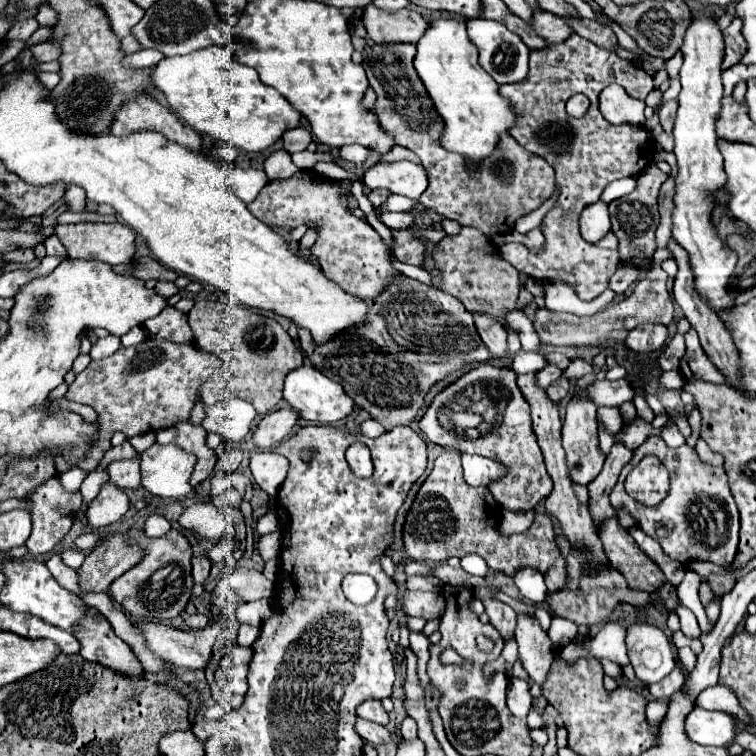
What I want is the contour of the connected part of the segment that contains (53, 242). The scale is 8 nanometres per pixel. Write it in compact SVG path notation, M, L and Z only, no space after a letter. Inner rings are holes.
M52 234L52 236L48 236L46 240L44 240L44 246L46 246L46 252L52 256L52 254L58 254L58 256L66 256L66 250L64 250L64 246L62 246L62 242L58 240L58 236L56 234Z

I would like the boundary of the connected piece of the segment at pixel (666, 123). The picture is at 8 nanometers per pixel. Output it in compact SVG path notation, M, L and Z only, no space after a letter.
M672 100L672 102L666 102L666 104L660 108L660 112L658 112L660 124L662 124L662 128L664 128L666 134L672 134L672 128L674 128L674 116L676 116L676 106L678 106L678 102Z

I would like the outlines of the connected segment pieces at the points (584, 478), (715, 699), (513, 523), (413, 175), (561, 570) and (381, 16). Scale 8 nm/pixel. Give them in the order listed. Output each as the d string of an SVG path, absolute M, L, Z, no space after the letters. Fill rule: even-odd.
M594 374L584 376L576 382L576 396L574 400L568 404L566 410L566 418L564 418L564 428L562 428L562 446L566 450L566 462L568 462L568 472L570 472L570 480L574 480L576 484L588 484L592 478L598 476L598 472L602 470L602 464L606 460L606 456L600 450L598 444L598 422L596 422L596 406L592 402L588 402L584 398L586 386L594 382Z
M716 684L712 688L706 688L698 696L696 704L702 706L702 708L706 708L706 710L724 710L724 712L734 714L736 718L744 720L744 712L742 712L736 696L728 688L720 688L720 684Z
M504 510L502 512L502 520L498 530L502 534L518 534L518 532L526 532L530 528L534 520L534 510L526 510L526 512L512 512L512 510Z
M376 162L364 174L364 184L370 190L386 188L394 194L408 198L420 198L426 190L426 172L422 166L412 162Z
M562 556L557 558L555 563L550 567L550 572L546 574L546 586L548 586L548 592L556 592L564 586L564 580L566 580L566 559Z
M370 4L362 20L368 30L368 38L372 38L376 44L390 44L390 42L416 44L430 28L430 22L410 8L396 12L382 12Z

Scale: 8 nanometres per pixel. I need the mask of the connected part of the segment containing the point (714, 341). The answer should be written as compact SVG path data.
M670 238L670 242L666 244L666 248L672 252L672 256L674 256L676 264L678 264L678 274L676 274L676 278L674 278L674 288L672 288L672 294L674 294L676 304L682 308L684 316L688 318L688 322L692 324L692 328L698 332L700 344L702 344L702 348L706 350L706 354L710 356L710 360L720 368L720 372L722 372L724 376L728 376L728 382L730 382L732 386L744 390L742 386L738 386L738 352L736 352L736 348L734 348L734 342L730 340L730 334L726 332L722 320L718 320L718 316L714 316L714 312L710 310L710 306L706 304L706 300L696 292L688 252L686 252L674 238Z

